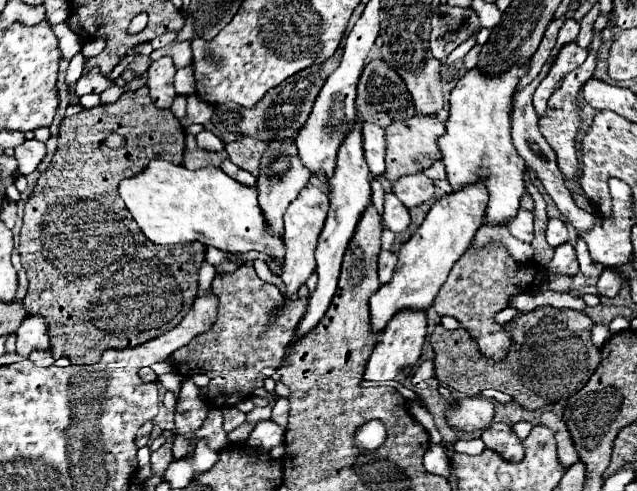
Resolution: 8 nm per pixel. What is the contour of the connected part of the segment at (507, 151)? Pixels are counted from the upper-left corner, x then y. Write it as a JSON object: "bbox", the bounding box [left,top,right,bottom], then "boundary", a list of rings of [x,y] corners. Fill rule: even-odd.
{"bbox":[438,63,528,225],"boundary":[[[528,63],[524,67],[514,67],[512,71],[506,71],[500,77],[488,79],[488,77],[482,77],[478,69],[470,69],[452,89],[446,133],[438,139],[438,147],[442,151],[442,161],[446,165],[446,175],[448,175],[446,179],[454,191],[460,191],[462,187],[472,183],[484,183],[488,187],[490,201],[488,201],[488,211],[484,217],[486,225],[506,225],[510,219],[514,219],[514,215],[520,209],[520,197],[526,193],[526,187],[524,187],[526,165],[516,153],[512,145],[512,137],[510,137],[510,97],[516,91],[520,77],[526,75],[526,71],[528,71]],[[482,169],[486,169],[488,175],[480,175]]]}

